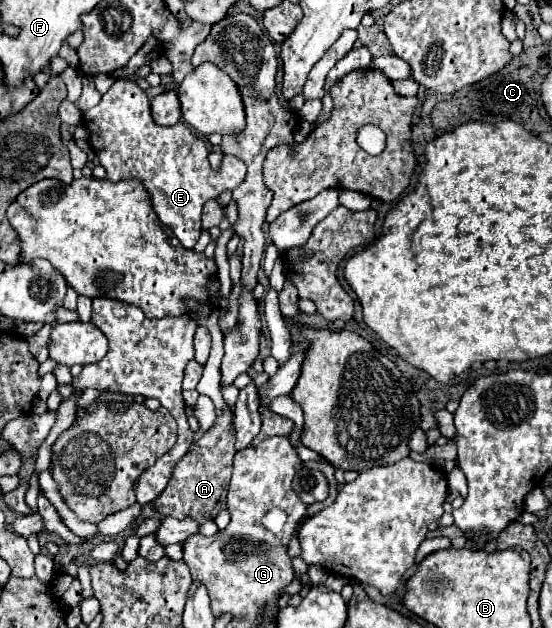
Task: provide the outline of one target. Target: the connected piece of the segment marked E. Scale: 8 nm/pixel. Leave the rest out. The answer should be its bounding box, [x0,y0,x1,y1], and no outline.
[83,80,246,248]

